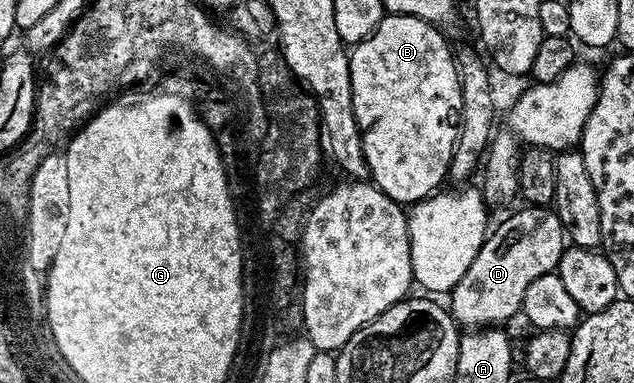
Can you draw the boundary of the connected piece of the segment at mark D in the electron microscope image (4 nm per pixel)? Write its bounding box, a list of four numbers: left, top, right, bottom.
[451,206,567,330]

